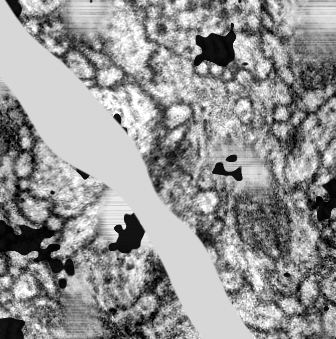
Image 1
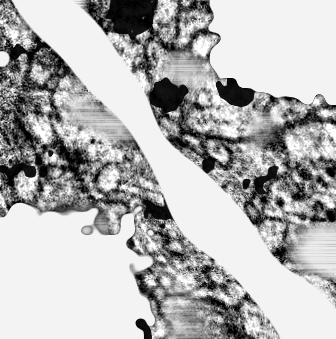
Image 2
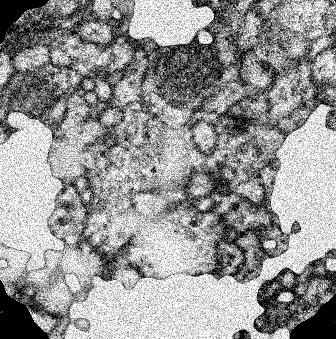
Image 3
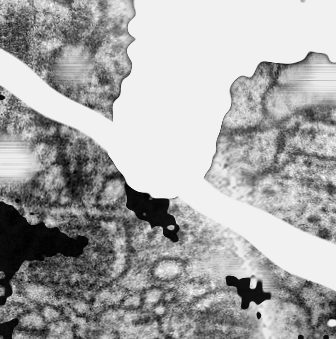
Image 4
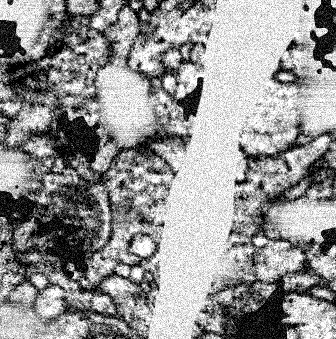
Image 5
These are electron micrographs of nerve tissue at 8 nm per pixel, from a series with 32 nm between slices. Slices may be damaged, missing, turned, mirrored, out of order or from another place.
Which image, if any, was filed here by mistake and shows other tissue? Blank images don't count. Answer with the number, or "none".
none

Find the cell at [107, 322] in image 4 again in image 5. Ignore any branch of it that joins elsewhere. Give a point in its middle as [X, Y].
[131, 300]

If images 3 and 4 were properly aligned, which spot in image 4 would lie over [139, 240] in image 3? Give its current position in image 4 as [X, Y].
[240, 121]

